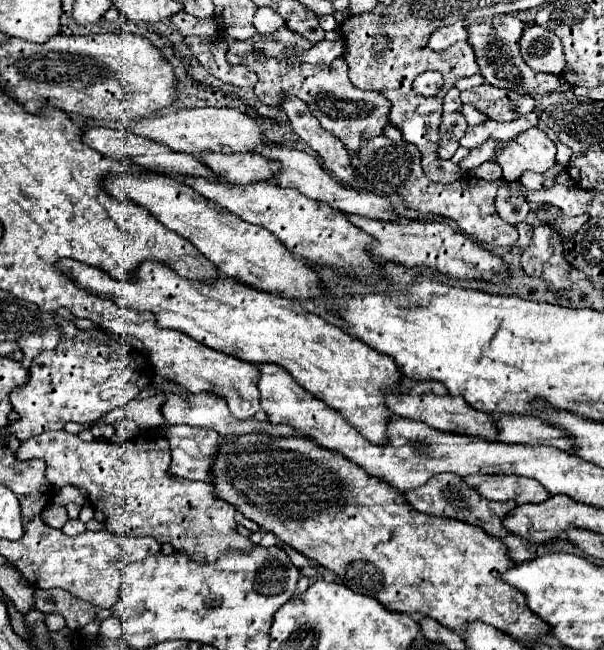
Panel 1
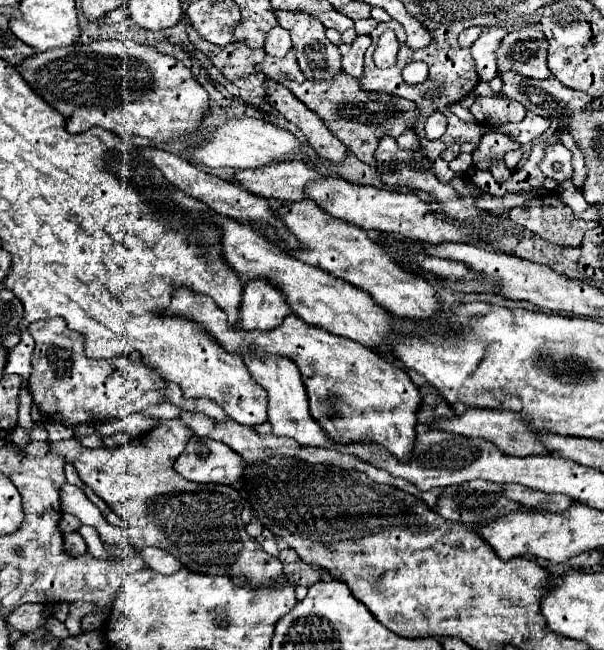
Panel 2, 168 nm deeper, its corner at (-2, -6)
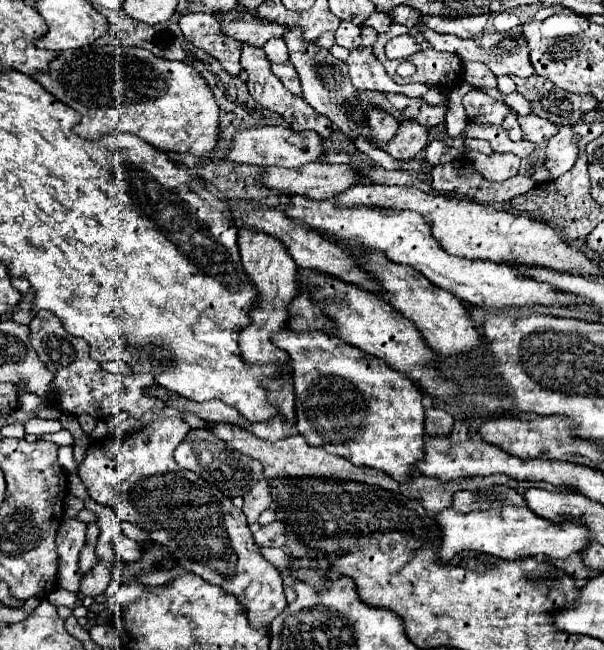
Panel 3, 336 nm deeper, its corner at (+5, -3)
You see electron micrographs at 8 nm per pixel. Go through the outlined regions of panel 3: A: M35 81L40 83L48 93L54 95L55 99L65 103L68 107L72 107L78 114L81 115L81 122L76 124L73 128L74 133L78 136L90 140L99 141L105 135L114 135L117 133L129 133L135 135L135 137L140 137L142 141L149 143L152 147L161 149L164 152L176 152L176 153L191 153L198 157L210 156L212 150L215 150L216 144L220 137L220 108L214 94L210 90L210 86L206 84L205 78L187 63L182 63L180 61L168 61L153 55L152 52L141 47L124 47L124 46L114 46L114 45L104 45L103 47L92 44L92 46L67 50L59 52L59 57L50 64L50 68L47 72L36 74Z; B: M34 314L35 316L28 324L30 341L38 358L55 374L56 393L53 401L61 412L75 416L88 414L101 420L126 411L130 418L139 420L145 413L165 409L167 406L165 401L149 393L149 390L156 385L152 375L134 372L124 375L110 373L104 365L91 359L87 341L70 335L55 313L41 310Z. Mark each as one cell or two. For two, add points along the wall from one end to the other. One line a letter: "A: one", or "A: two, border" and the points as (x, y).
A: one
B: one

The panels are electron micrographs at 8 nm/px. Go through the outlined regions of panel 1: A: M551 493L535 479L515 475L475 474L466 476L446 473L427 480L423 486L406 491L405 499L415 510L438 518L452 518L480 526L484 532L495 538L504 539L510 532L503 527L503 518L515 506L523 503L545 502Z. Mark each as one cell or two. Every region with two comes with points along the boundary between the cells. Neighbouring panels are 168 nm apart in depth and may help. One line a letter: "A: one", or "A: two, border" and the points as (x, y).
A: two, border (465, 478), (471, 487), (489, 499), (501, 501), (512, 499), (517, 505)

